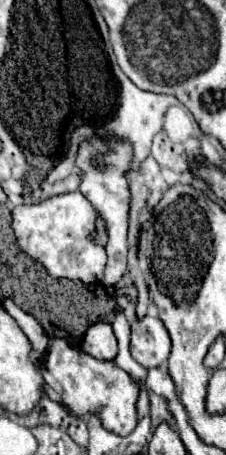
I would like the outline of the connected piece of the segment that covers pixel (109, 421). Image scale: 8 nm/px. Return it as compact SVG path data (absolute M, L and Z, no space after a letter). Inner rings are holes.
M50 337L48 347L44 351L42 377L44 383L60 395L62 405L68 413L76 417L96 413L100 417L100 423L116 435L128 435L136 427L136 401L140 393L140 383L132 379L126 371L116 367L114 361L94 359L92 355L70 345L66 339Z

